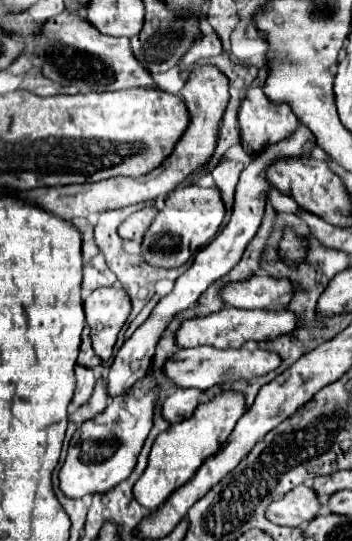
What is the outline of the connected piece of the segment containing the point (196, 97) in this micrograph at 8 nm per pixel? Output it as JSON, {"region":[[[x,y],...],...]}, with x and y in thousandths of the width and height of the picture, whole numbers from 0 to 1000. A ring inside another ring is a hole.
{"region":[[[582,118],[571,126],[543,129],[526,159],[514,163],[514,177],[520,189],[537,203],[537,233],[520,244],[520,251],[509,255],[509,262],[497,266],[491,281],[463,296],[457,307],[446,307],[440,314],[395,325],[395,329],[315,329],[315,333],[287,333],[287,336],[264,336],[264,340],[207,340],[207,344],[139,344],[139,348],[99,348],[99,351],[77,351],[60,355],[60,366],[88,370],[134,388],[145,388],[151,396],[168,396],[179,407],[207,407],[207,403],[247,403],[247,396],[264,392],[287,392],[304,384],[349,384],[366,377],[395,377],[395,373],[423,373],[440,370],[446,362],[469,362],[480,359],[491,348],[503,348],[543,318],[554,318],[565,307],[577,307],[605,277],[611,277],[611,262],[616,262],[616,244],[622,244],[622,222],[634,218],[634,203],[651,189],[651,144],[599,118]]]}

